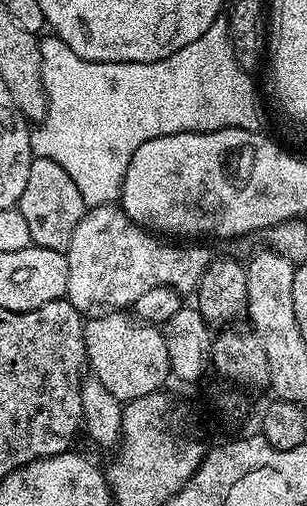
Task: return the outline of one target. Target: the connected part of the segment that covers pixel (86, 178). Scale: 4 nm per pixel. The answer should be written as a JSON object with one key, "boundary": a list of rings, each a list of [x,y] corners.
{"boundary":[[[227,16],[216,17],[214,23],[210,23],[210,27],[206,27],[206,32],[203,35],[198,35],[198,39],[194,39],[194,43],[186,43],[186,47],[182,47],[182,51],[174,51],[174,55],[150,63],[98,63],[97,61],[87,61],[78,55],[74,55],[74,51],[70,51],[70,47],[66,47],[66,43],[62,43],[62,39],[55,35],[41,36],[39,43],[40,54],[42,55],[42,87],[48,100],[48,110],[43,121],[32,129],[32,152],[37,157],[54,159],[54,163],[58,163],[58,167],[62,167],[62,171],[66,171],[66,175],[70,175],[70,179],[74,179],[74,187],[78,187],[78,191],[82,191],[85,206],[110,205],[119,202],[126,167],[130,167],[130,159],[134,155],[134,151],[138,151],[138,147],[142,147],[142,143],[146,143],[150,139],[158,139],[162,135],[174,135],[175,133],[209,133],[219,129],[259,130],[261,128],[260,97],[256,94],[255,83],[252,82],[253,74],[242,68],[234,55]]]}

